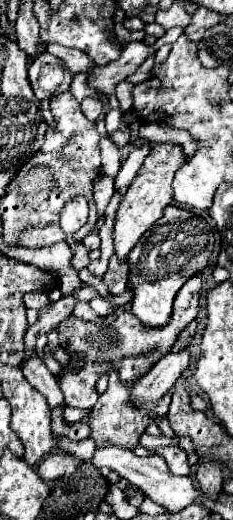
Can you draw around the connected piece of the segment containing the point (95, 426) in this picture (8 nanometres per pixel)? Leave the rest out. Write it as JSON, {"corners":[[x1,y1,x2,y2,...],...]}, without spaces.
{"corners":[[109,373,109,387,107,387,107,391,103,395,99,395,95,407,89,413,89,427,91,427,89,437,95,441,97,447,115,445,115,447,123,447,123,449,135,449,135,447,139,447,139,437,145,433,147,425,153,423,157,417,167,417,171,395,165,395,159,401,159,405,155,407,155,411,145,413,145,411,135,409,131,405,131,401,129,401,129,393,131,393,133,385,135,385,135,381,123,383,123,381,119,381,117,373]]}

